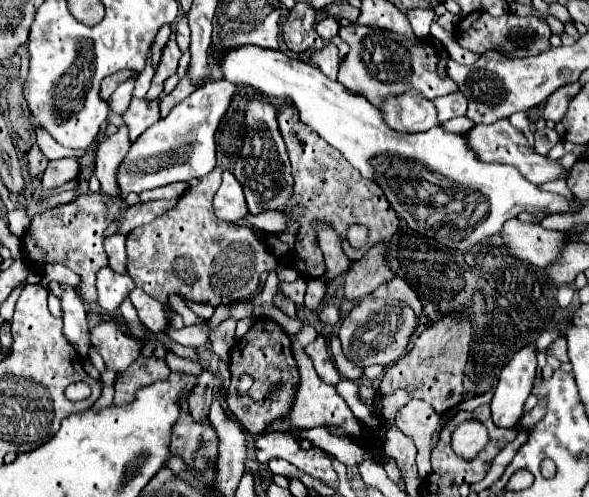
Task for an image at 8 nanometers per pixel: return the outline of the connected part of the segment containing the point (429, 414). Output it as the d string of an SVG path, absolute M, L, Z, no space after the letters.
M412 399L406 407L402 407L396 415L396 427L414 439L416 449L418 449L418 473L422 479L430 473L430 445L432 445L432 435L436 433L438 425L442 421L442 415L438 415L432 405L420 399Z

